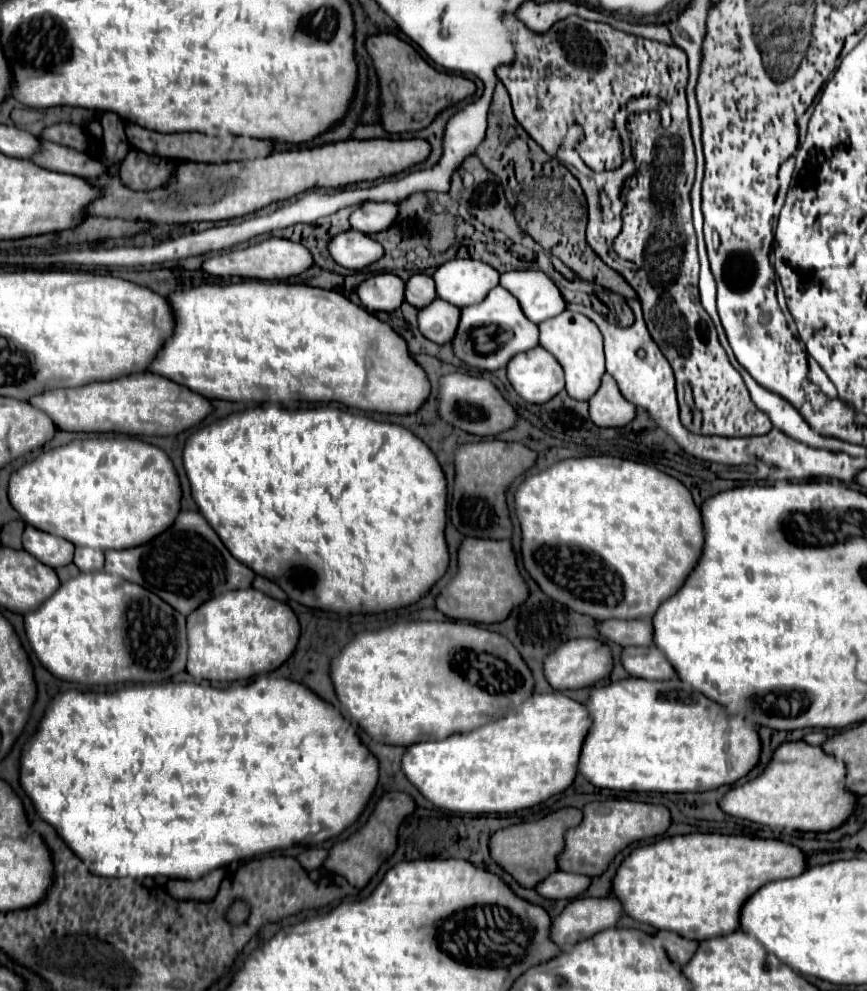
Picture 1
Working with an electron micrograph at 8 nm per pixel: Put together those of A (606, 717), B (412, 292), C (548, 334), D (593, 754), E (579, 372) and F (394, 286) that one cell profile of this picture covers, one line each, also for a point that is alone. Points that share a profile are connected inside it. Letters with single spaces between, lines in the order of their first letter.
A D
B
C E
F

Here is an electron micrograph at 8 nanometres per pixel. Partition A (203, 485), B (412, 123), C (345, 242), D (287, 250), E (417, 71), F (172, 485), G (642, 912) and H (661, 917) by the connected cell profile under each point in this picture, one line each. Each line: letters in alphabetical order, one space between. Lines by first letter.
A
B E
C
D
F
G H

